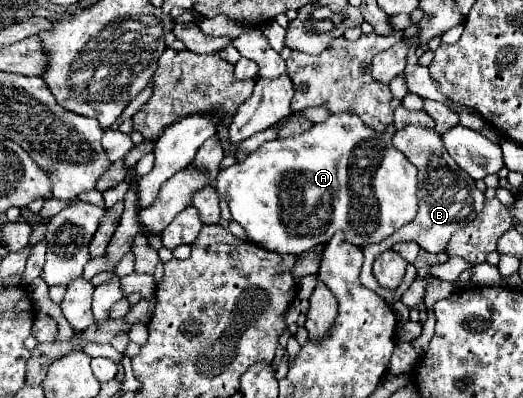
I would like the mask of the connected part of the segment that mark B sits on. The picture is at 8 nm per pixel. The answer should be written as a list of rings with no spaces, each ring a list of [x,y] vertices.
[[[405,126],[393,134],[393,146],[399,152],[403,152],[407,160],[415,164],[419,170],[419,212],[413,222],[403,226],[397,234],[393,234],[385,242],[377,246],[365,246],[364,262],[360,273],[361,283],[375,291],[389,304],[393,301],[395,290],[383,288],[377,283],[372,273],[373,260],[401,240],[413,240],[431,254],[445,252],[449,238],[457,230],[461,230],[461,226],[467,226],[469,222],[473,222],[473,218],[483,210],[483,204],[485,204],[485,194],[477,190],[475,180],[469,178],[469,174],[465,174],[465,170],[461,170],[455,164],[455,160],[445,152],[441,138],[435,130],[425,130],[421,126]]]

